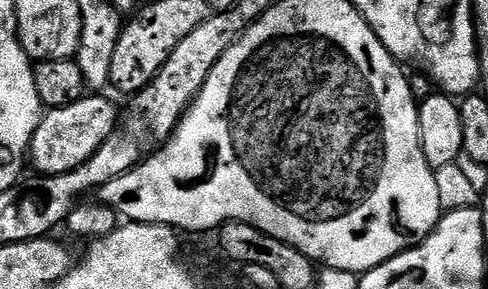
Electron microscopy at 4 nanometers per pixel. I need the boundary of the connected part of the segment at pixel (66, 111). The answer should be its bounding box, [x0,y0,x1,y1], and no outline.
[28,95,117,177]

